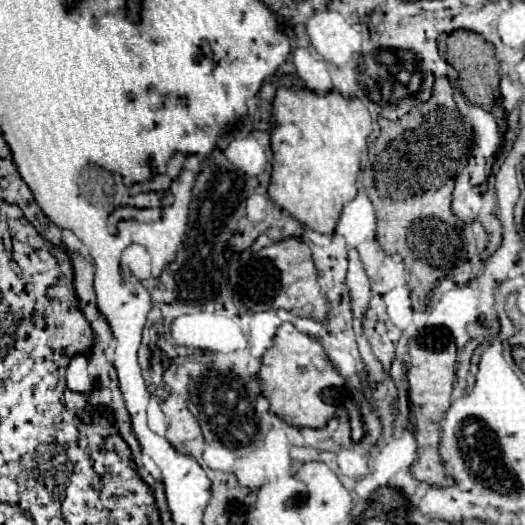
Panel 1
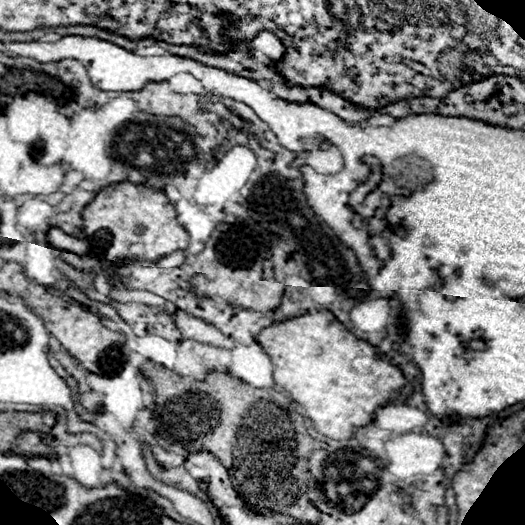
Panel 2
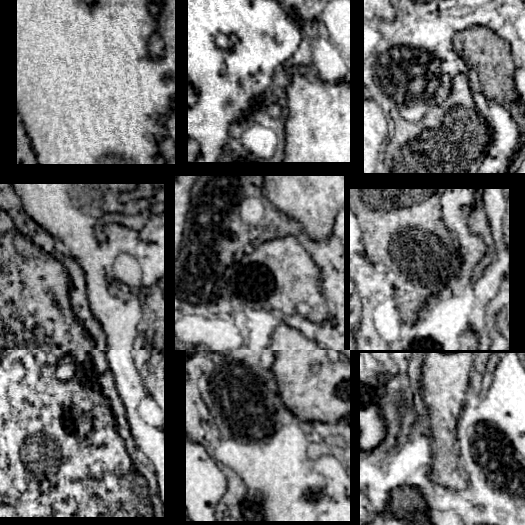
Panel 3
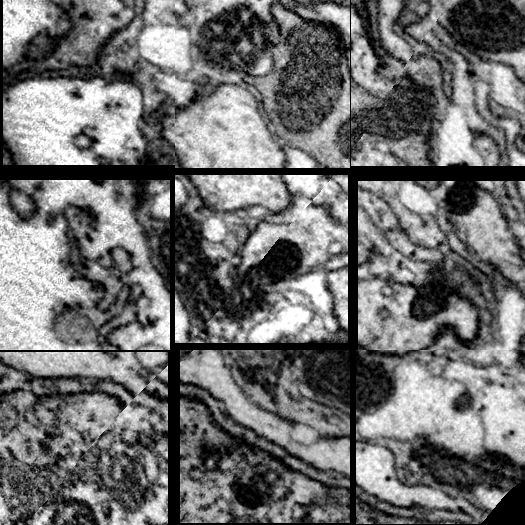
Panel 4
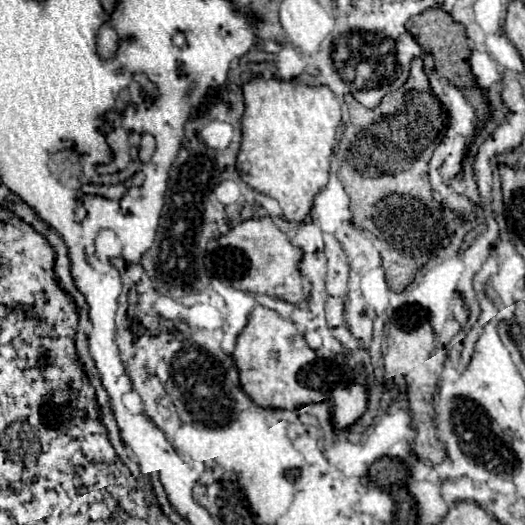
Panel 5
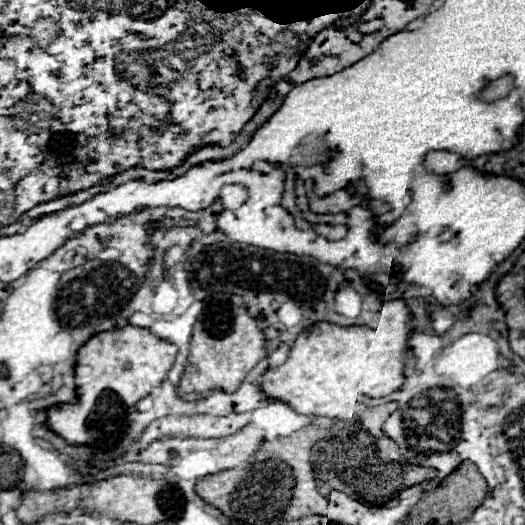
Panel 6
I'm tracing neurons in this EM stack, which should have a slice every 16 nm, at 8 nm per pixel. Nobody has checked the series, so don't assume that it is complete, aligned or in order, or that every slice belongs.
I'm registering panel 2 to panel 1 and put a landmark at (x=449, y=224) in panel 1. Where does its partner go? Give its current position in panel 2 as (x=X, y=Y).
(x=196, y=438)

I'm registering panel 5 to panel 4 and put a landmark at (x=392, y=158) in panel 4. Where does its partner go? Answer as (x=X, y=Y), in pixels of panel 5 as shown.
(x=376, y=260)

